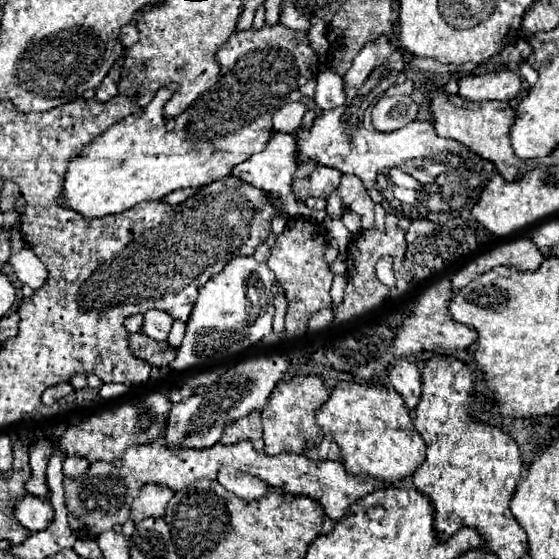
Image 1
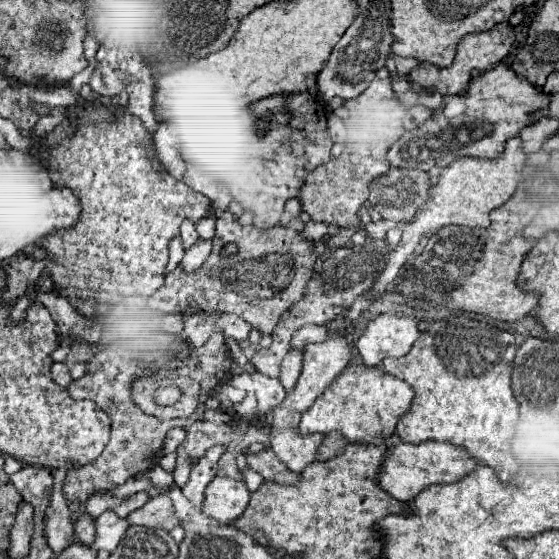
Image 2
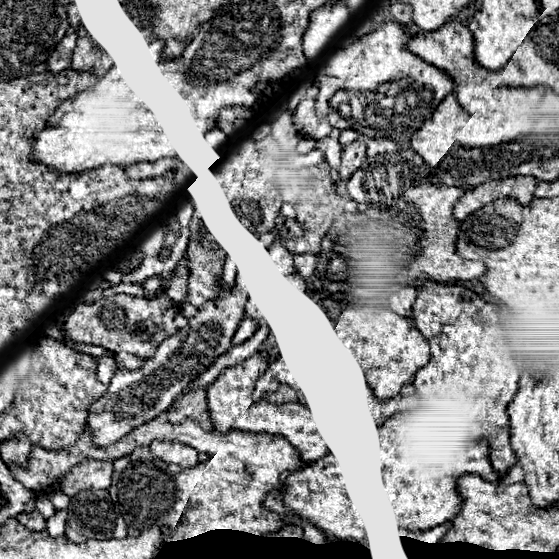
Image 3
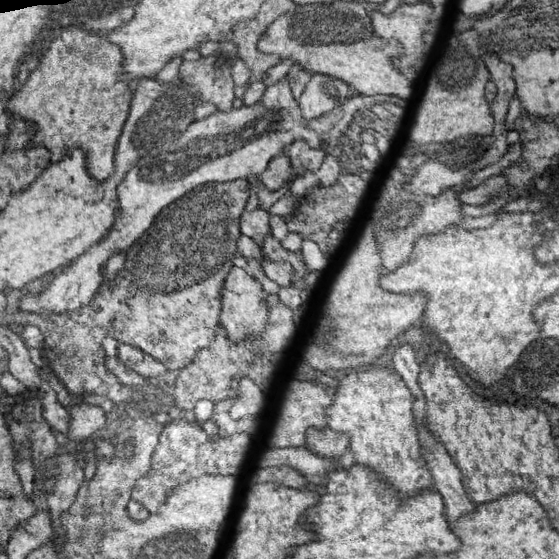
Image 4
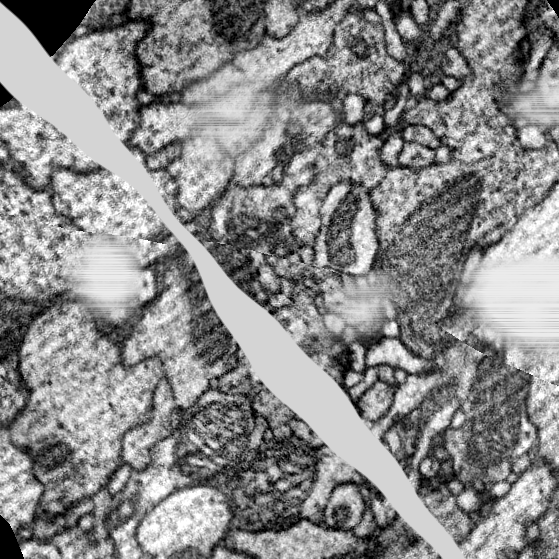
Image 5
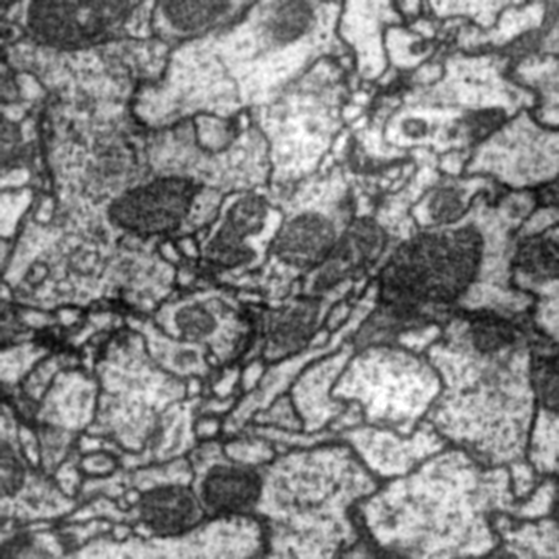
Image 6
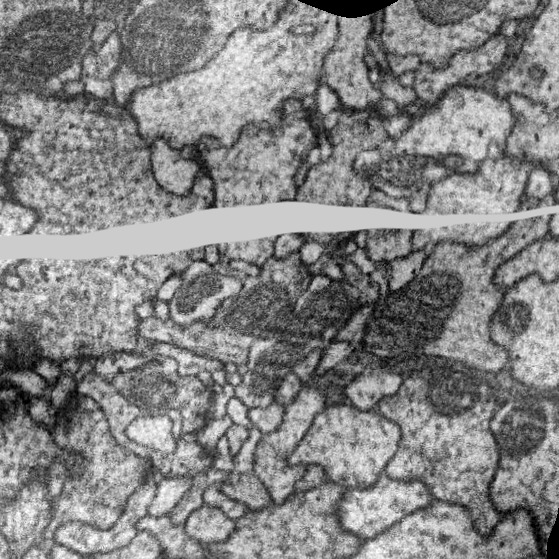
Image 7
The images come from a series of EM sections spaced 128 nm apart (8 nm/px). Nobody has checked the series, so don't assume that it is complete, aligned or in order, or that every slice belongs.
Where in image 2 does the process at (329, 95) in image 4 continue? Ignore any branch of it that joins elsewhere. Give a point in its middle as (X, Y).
(363, 51)

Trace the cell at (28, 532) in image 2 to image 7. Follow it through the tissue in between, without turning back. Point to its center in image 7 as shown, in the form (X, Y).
(0, 546)

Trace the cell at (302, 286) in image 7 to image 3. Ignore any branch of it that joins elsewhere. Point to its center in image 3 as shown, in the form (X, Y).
(246, 179)

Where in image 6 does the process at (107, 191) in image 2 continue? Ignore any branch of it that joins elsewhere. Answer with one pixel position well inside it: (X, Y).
(112, 212)

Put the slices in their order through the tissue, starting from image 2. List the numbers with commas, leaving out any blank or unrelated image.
2, 7, 6, 3, 1, 5, 4

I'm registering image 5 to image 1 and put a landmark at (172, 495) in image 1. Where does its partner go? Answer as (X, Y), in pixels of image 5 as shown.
(264, 25)

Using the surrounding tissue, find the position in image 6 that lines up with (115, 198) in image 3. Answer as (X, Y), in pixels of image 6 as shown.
(171, 166)

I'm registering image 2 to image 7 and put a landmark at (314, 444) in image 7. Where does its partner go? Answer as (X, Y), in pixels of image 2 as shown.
(327, 411)

